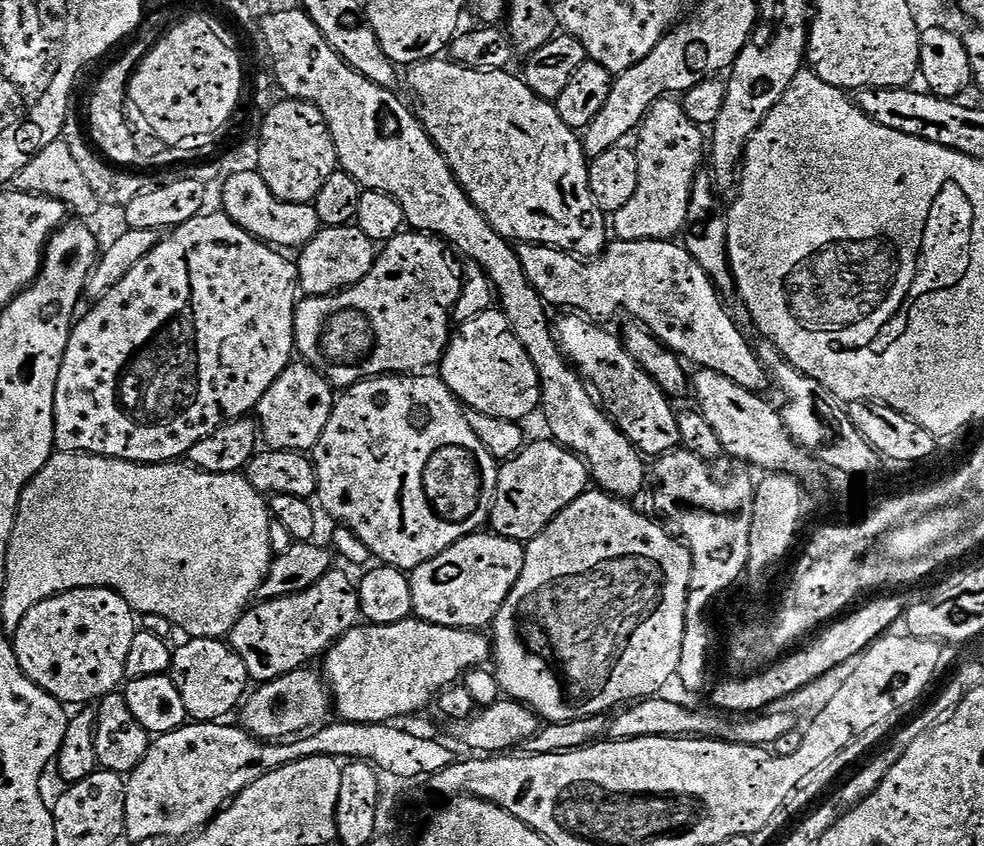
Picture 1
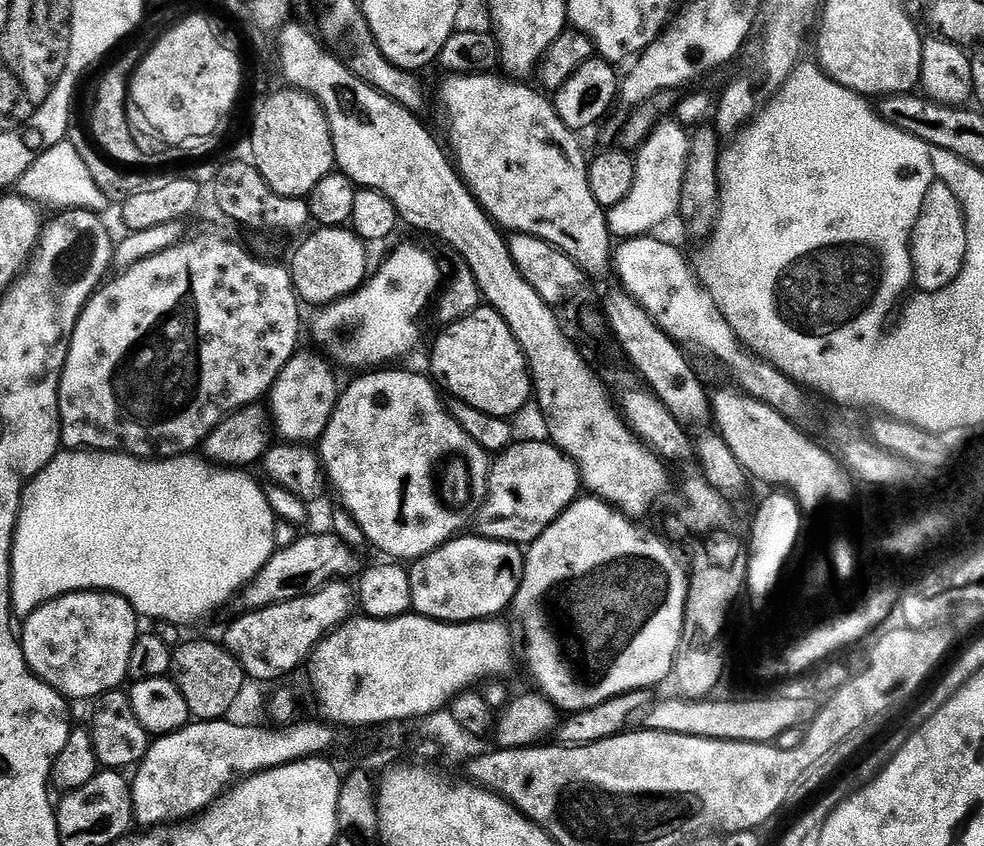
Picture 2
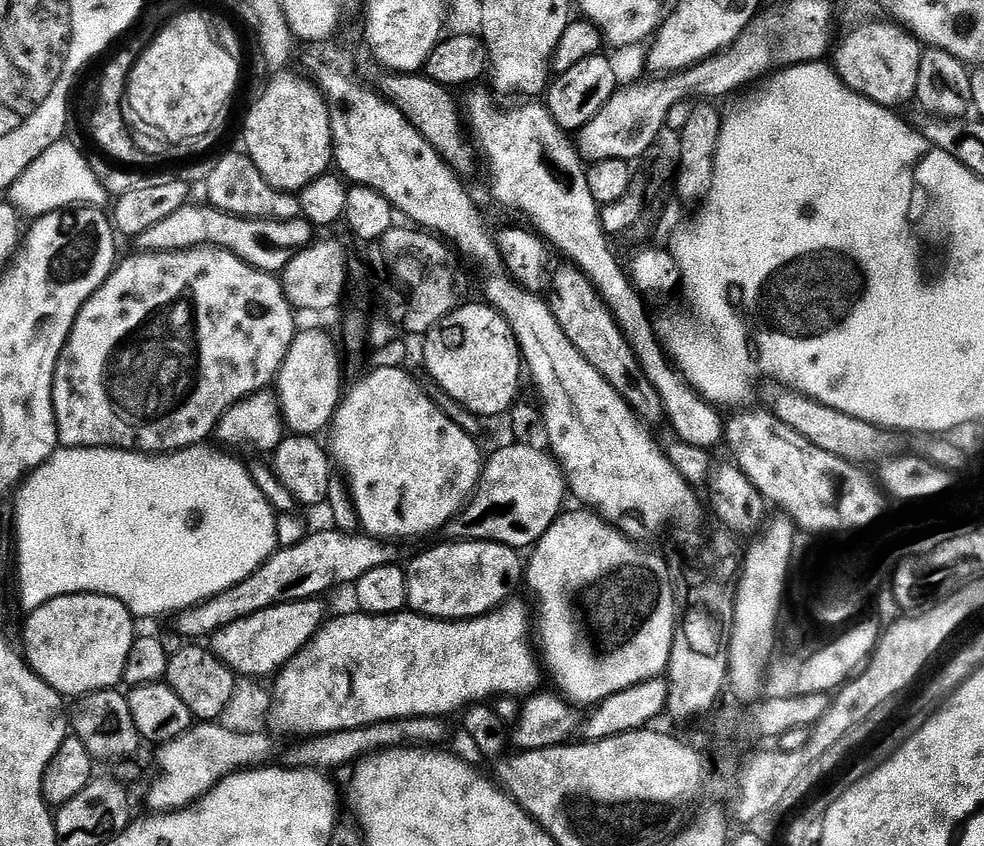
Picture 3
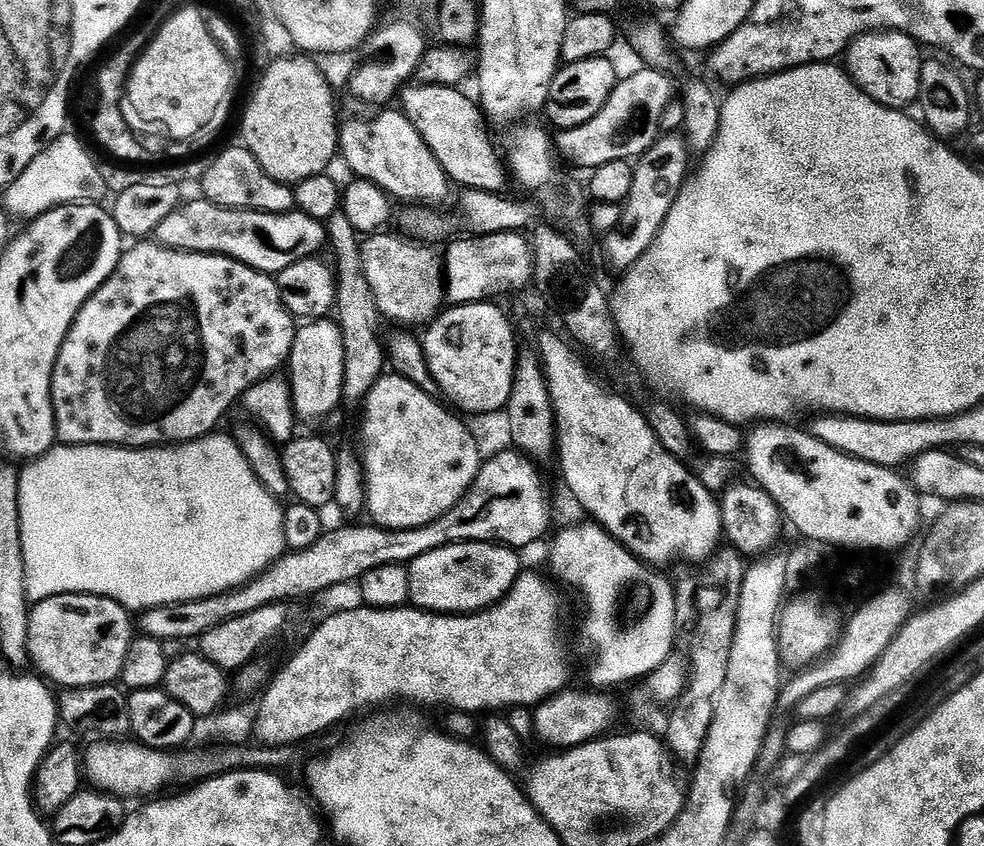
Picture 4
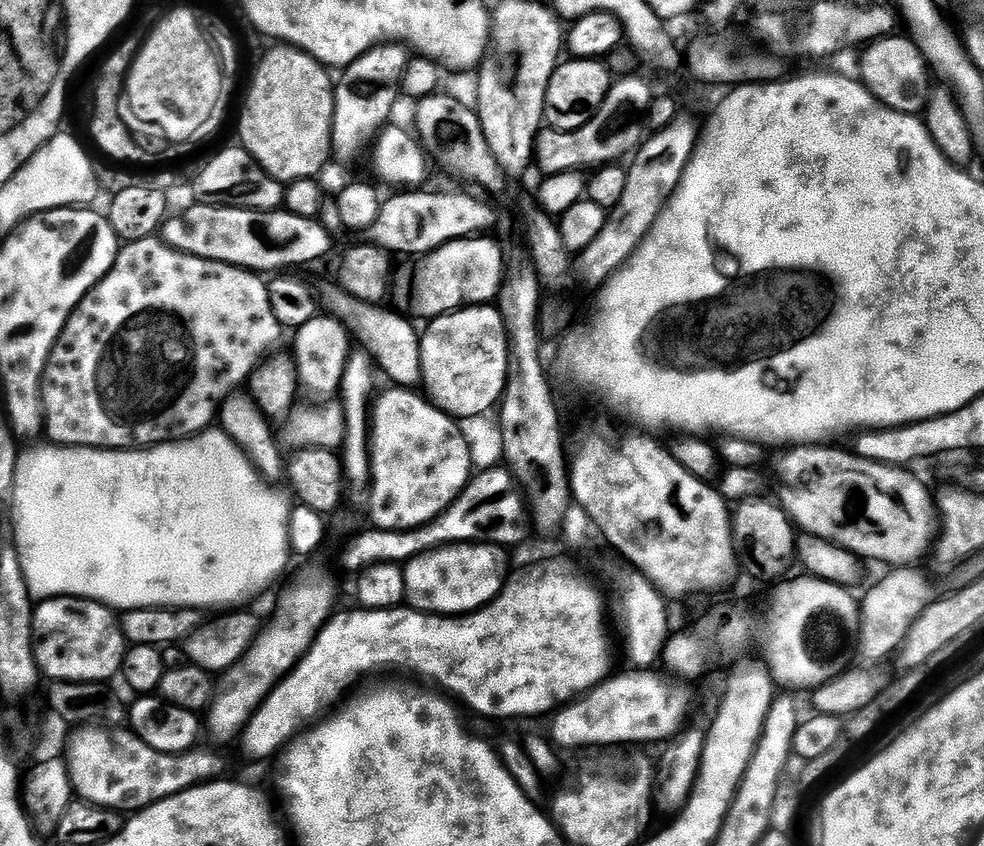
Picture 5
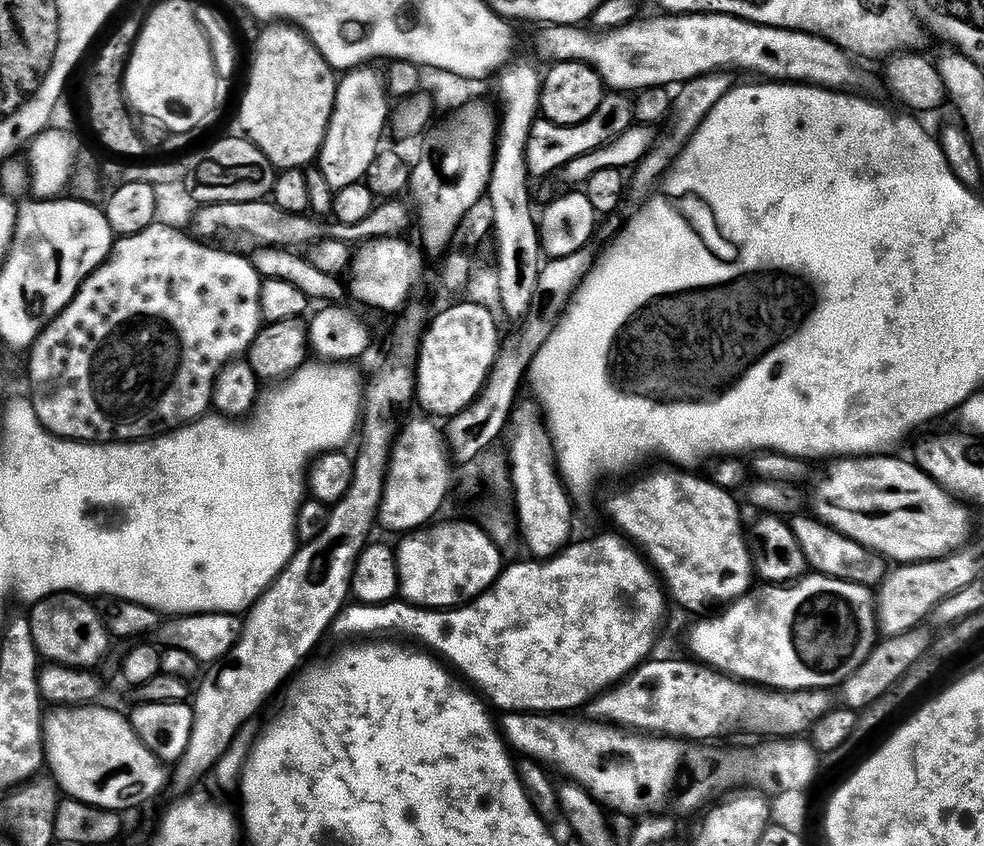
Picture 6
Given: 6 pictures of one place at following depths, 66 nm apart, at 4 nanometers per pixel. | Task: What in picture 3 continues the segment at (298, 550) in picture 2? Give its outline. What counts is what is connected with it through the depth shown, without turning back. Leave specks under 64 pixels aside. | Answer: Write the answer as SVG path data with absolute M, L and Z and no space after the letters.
M331 530L332 532L313 531L298 546L289 548L280 548L272 553L272 556L254 574L247 576L242 582L238 582L232 588L227 588L225 592L219 592L211 600L204 600L201 604L195 604L189 608L182 608L175 613L174 631L183 636L185 641L200 642L203 638L210 638L220 628L230 626L230 622L238 622L250 614L258 614L262 610L272 608L276 604L289 604L295 600L310 600L323 597L323 592L328 592L331 588L336 588L339 584L355 585L357 580L366 574L366 570L374 570L374 566L386 566L397 559L396 552L391 548L391 543L383 539L367 534L353 534L351 532L342 532Z

